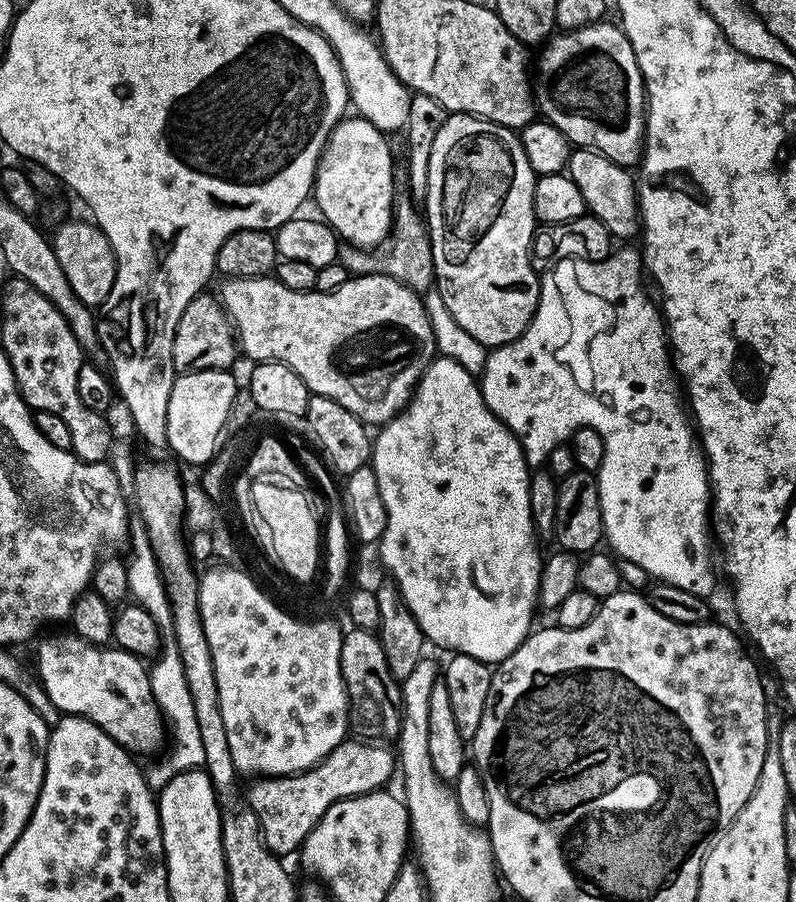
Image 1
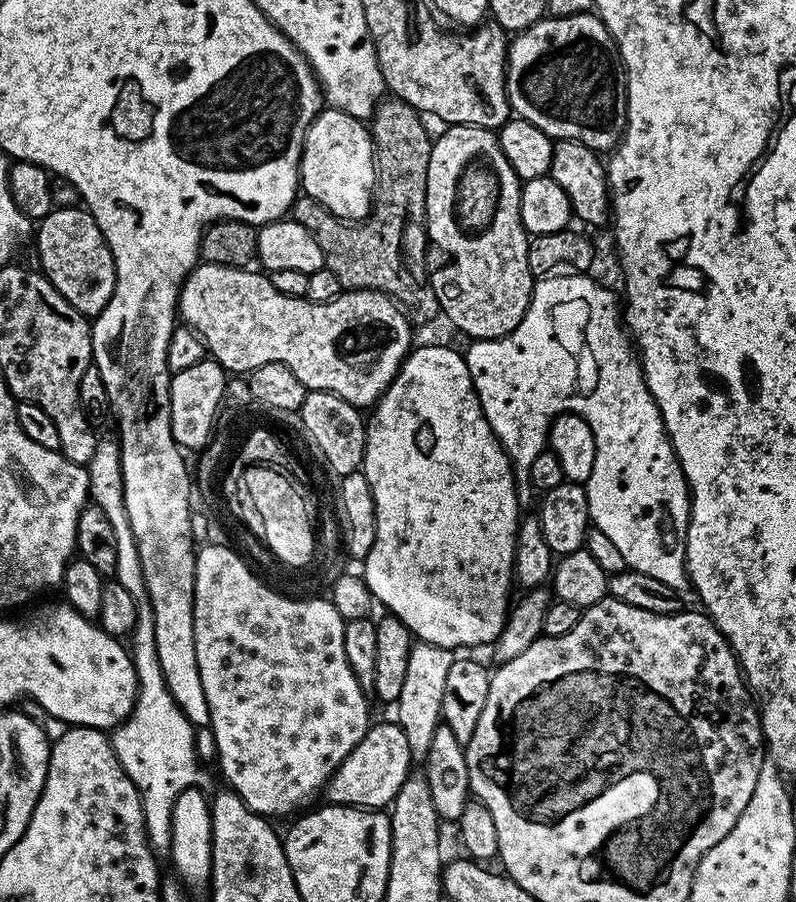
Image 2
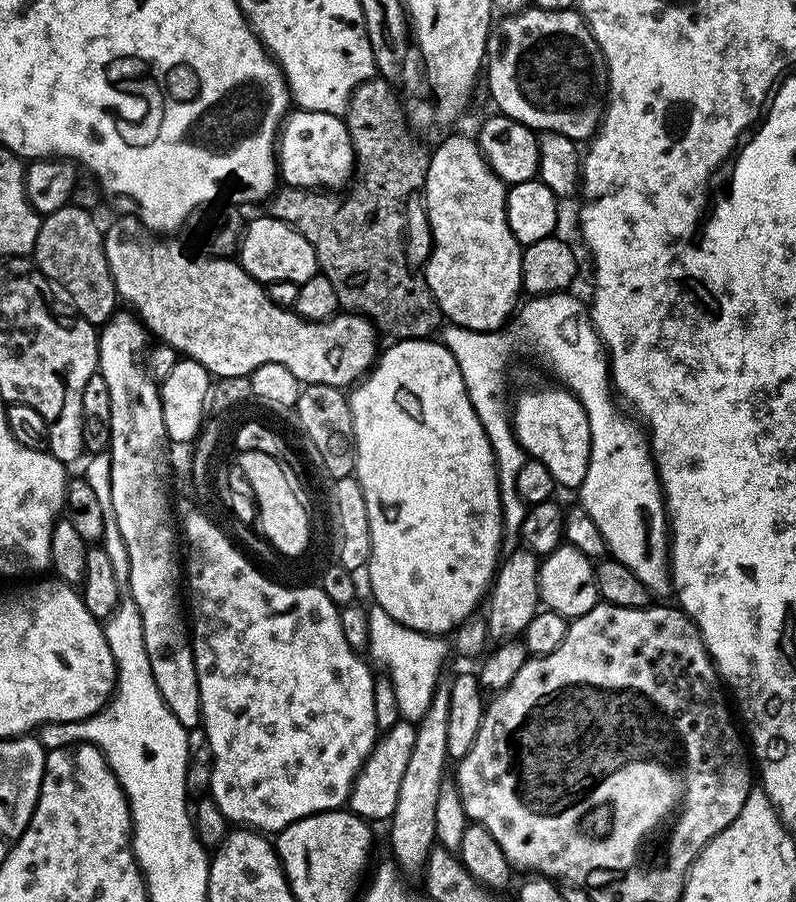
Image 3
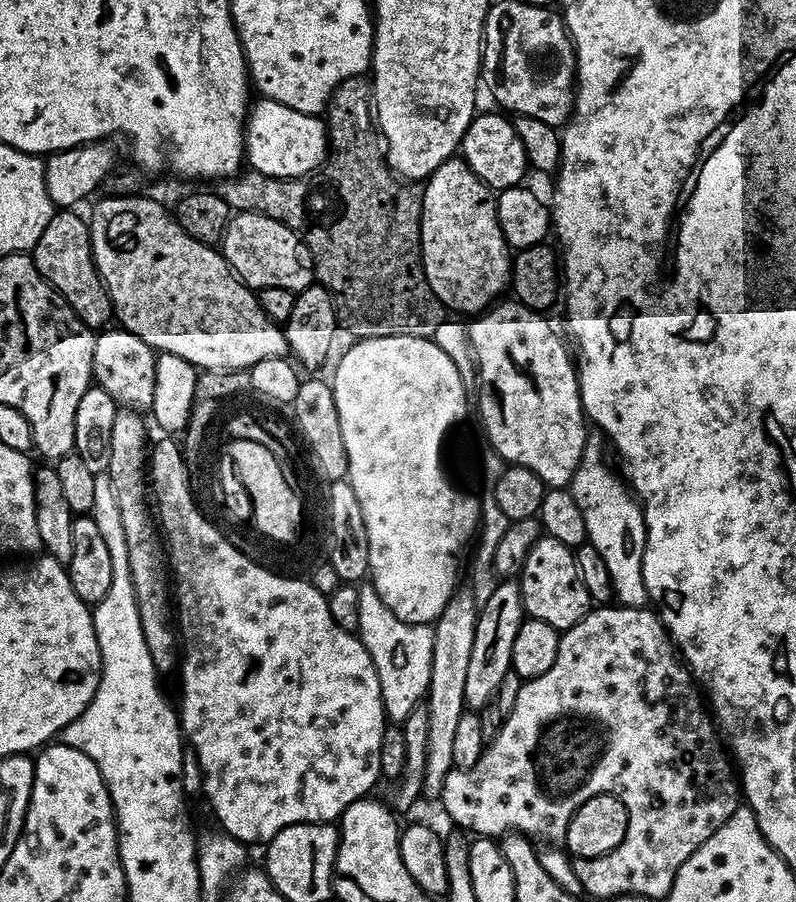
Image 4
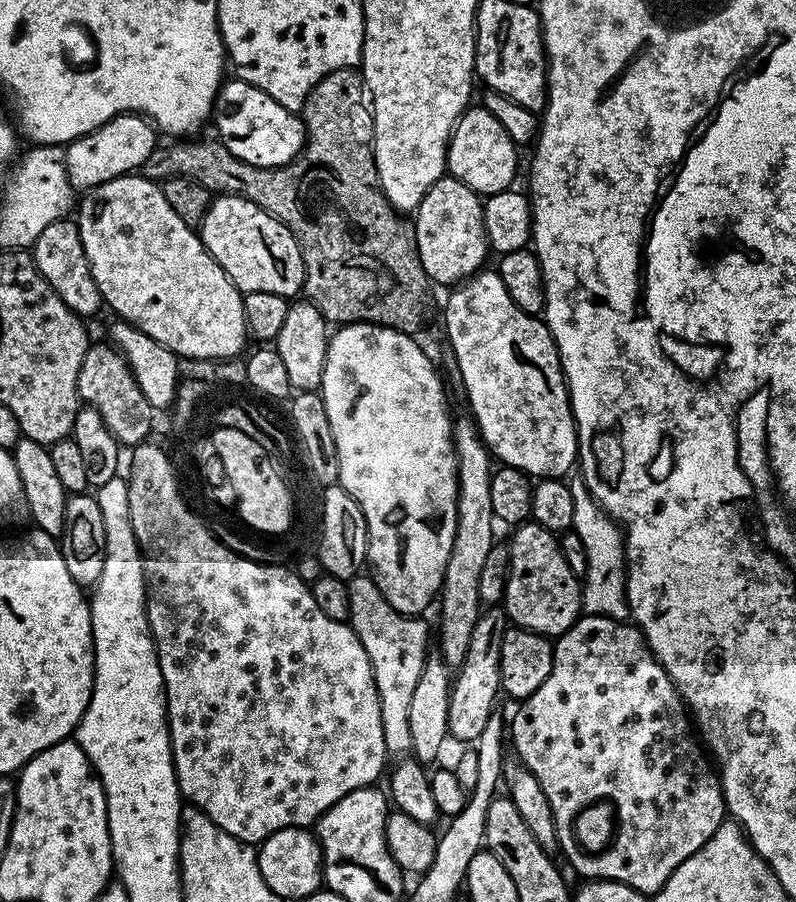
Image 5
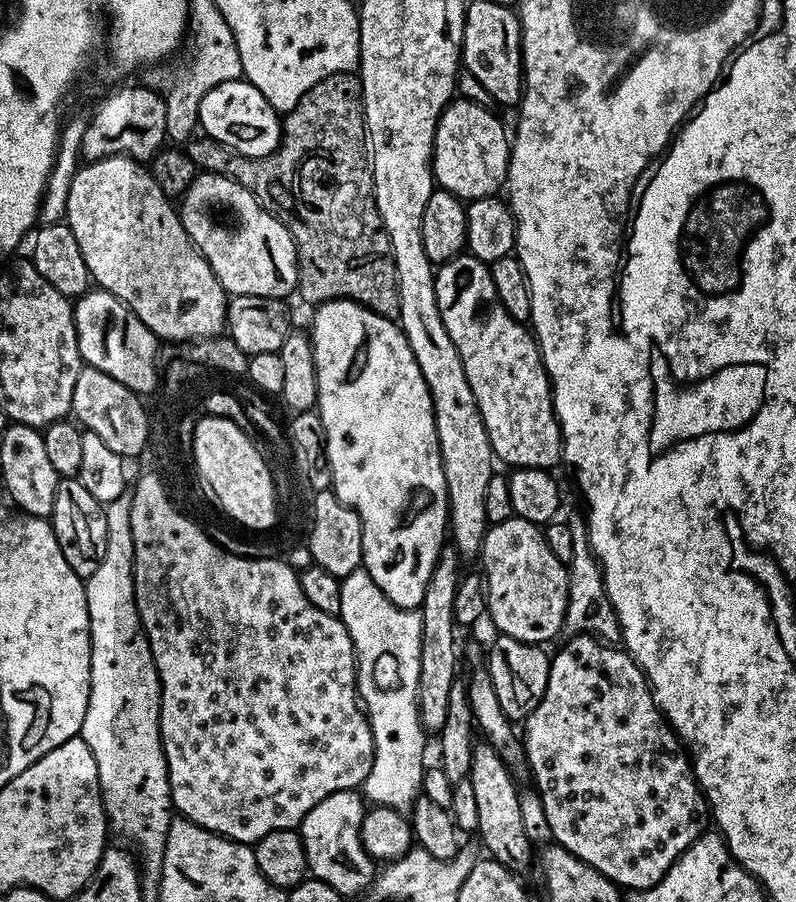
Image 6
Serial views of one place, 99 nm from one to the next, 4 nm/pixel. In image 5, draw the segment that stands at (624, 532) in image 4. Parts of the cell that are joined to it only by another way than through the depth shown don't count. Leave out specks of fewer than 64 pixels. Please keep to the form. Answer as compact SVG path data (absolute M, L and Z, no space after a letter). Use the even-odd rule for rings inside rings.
M583 482L571 485L574 498L574 522L572 528L584 547L588 569L582 577L582 608L590 616L609 616L627 621L628 578L626 575L626 541L621 528L588 492Z

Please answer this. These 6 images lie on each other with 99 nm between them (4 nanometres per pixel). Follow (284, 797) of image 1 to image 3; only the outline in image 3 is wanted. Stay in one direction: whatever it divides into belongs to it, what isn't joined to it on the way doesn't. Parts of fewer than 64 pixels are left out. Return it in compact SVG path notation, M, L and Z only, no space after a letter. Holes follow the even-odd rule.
M401 719L390 731L383 733L372 747L368 761L352 783L352 792L348 796L347 807L356 815L369 822L387 821L398 806L398 790L402 787L402 774L410 762L410 754L414 751L416 724Z

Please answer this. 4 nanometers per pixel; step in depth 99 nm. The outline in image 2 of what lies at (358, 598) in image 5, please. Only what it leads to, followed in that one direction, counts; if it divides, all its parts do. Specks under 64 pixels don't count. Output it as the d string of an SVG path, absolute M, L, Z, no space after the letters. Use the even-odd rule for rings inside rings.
M423 642L413 643L410 650L410 662L406 665L406 682L402 685L400 699L394 705L395 719L410 742L413 757L423 758L430 750L430 741L434 739L434 730L442 717L442 693L446 687L446 677L454 659L451 648L434 646Z

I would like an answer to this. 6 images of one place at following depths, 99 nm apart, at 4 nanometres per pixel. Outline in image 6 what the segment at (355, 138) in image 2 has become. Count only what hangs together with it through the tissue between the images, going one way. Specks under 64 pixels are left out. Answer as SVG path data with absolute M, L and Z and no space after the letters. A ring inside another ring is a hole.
M243 78L222 82L201 99L199 112L199 131L209 140L222 142L232 148L239 156L268 156L280 145L282 127L281 113L275 112L262 98L262 90L255 88Z

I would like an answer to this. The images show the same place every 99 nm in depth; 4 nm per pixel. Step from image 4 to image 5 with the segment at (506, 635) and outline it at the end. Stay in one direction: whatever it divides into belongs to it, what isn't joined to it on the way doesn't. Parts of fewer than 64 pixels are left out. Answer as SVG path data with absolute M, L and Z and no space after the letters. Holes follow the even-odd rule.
M492 606L481 615L480 621L474 626L474 638L470 638L470 650L466 650L466 658L462 666L455 669L452 689L450 690L450 718L448 719L448 735L453 741L461 740L464 746L476 742L486 727L486 722L497 707L496 695L501 695L500 663L502 662L502 638L504 629L509 627L510 621L504 615L503 607Z

